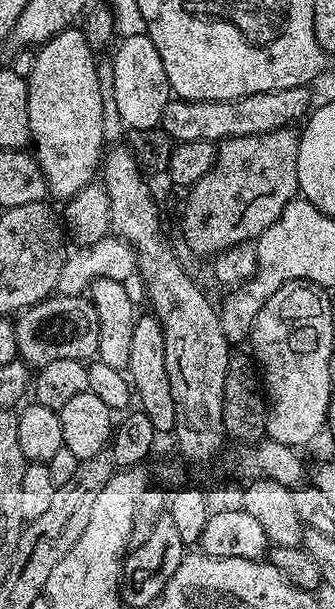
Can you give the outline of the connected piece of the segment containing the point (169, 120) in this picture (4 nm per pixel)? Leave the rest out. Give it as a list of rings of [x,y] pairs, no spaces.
[[[294,86],[288,90],[274,90],[264,94],[245,96],[237,99],[236,102],[190,102],[184,98],[172,97],[165,104],[161,129],[176,143],[213,142],[218,144],[225,138],[268,134],[270,130],[282,130],[295,124],[291,122],[298,123],[308,113],[312,105],[309,91],[307,86]]]

